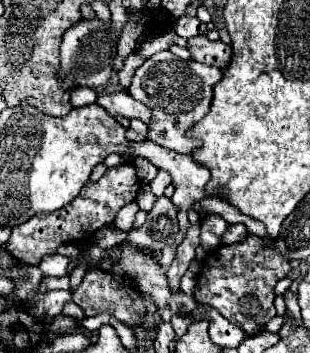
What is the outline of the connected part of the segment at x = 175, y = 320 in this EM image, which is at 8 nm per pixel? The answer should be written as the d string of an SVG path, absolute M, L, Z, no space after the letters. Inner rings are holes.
M204 312L202 314L199 314L199 316L186 316L185 318L176 315L173 316L170 322L175 331L176 336L182 337L187 332L187 328L193 322L199 320L207 320L207 316Z

